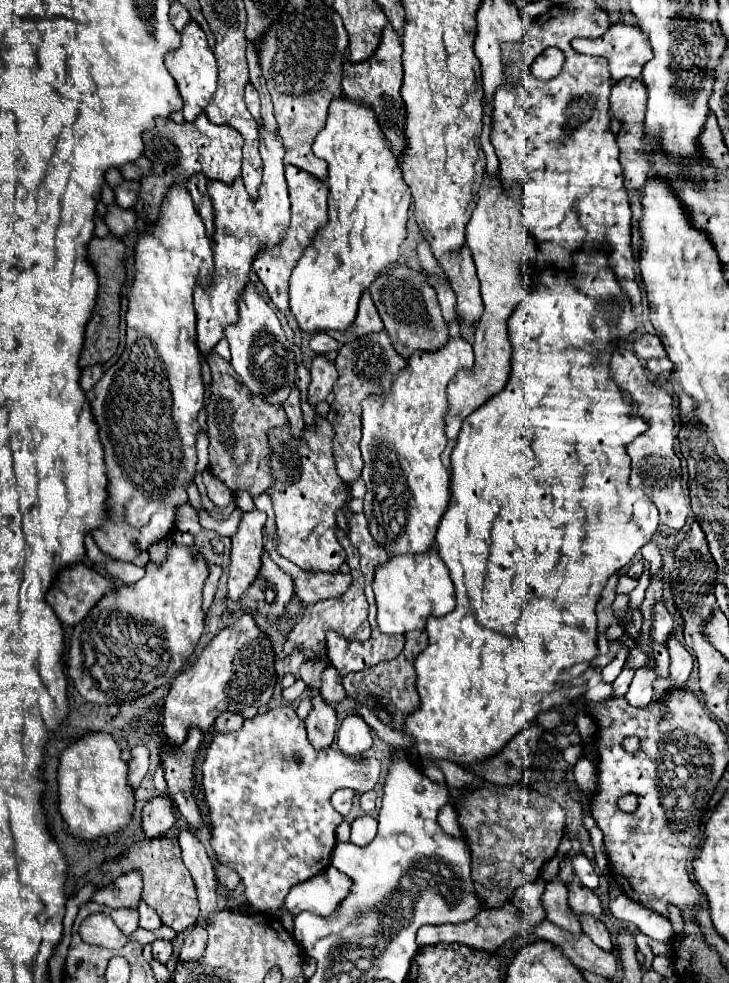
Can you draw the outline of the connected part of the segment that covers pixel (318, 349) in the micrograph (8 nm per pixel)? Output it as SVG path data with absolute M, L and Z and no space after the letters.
M314 332L310 338L310 350L314 350L316 354L334 352L338 348L340 348L340 344L334 338L330 338L326 332Z

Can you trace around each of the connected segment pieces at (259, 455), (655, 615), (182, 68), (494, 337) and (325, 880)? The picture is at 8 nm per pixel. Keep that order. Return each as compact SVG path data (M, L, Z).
M216 352L206 356L206 362L212 372L210 384L210 400L206 404L206 424L210 436L210 470L212 474L224 482L232 492L246 490L252 496L258 496L274 484L270 476L270 446L268 446L268 430L274 426L288 424L282 406L266 404L262 396L254 396L240 380L228 360L218 356Z
M658 600L658 602L654 604L654 608L652 608L650 636L652 636L656 642L664 644L664 642L666 642L666 636L672 634L672 624L674 624L674 620L672 620L670 612L666 610L664 600Z
M190 20L182 28L180 34L182 34L180 48L166 54L166 68L172 74L172 78L176 80L176 84L178 84L178 90L180 90L180 96L182 96L182 102L184 102L182 114L184 114L184 118L188 122L192 122L200 112L204 112L206 104L210 102L210 96L214 94L216 80L218 80L218 68L216 68L214 52L208 46L206 34L202 32L202 28L194 20Z
M484 172L484 180L476 198L476 208L466 226L466 246L472 250L472 258L478 270L484 316L476 326L476 340L472 344L474 368L460 370L446 388L448 412L444 418L444 434L448 440L454 440L458 436L462 420L476 408L480 408L490 396L498 394L506 386L506 378L510 376L512 348L508 342L506 320L510 318L510 312L514 312L518 302L522 302L528 294L530 282L526 276L528 270L524 266L534 266L536 260L536 244L526 230L522 204L518 200L520 196L522 188L518 184L506 190L498 174L490 176L488 172Z
M326 868L318 876L294 886L284 898L284 910L296 918L298 912L312 912L330 916L350 888L350 878L336 868Z

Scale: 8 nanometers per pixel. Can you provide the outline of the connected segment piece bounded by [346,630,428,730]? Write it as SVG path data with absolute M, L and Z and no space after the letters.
M408 632L406 634L406 648L404 652L390 662L382 662L378 666L372 666L368 670L362 672L352 672L346 676L346 692L357 703L368 706L372 712L376 712L376 716L396 728L396 730L404 730L404 722L406 716L410 716L412 712L416 712L420 708L420 698L416 692L416 672L414 672L414 660L416 656L428 646L428 634L422 632Z

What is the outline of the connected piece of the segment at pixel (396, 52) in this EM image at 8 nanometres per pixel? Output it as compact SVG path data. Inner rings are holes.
M386 24L386 28L382 30L382 40L378 44L378 52L374 52L368 60L364 62L346 62L344 64L344 76L342 76L342 88L344 94L350 98L360 98L366 104L370 104L376 112L376 118L386 134L386 138L390 140L390 148L394 152L396 158L400 158L406 140L402 138L402 120L404 116L404 108L402 108L402 98L400 98L400 86L402 86L402 42L400 36L396 34L396 30L392 28L392 24Z

